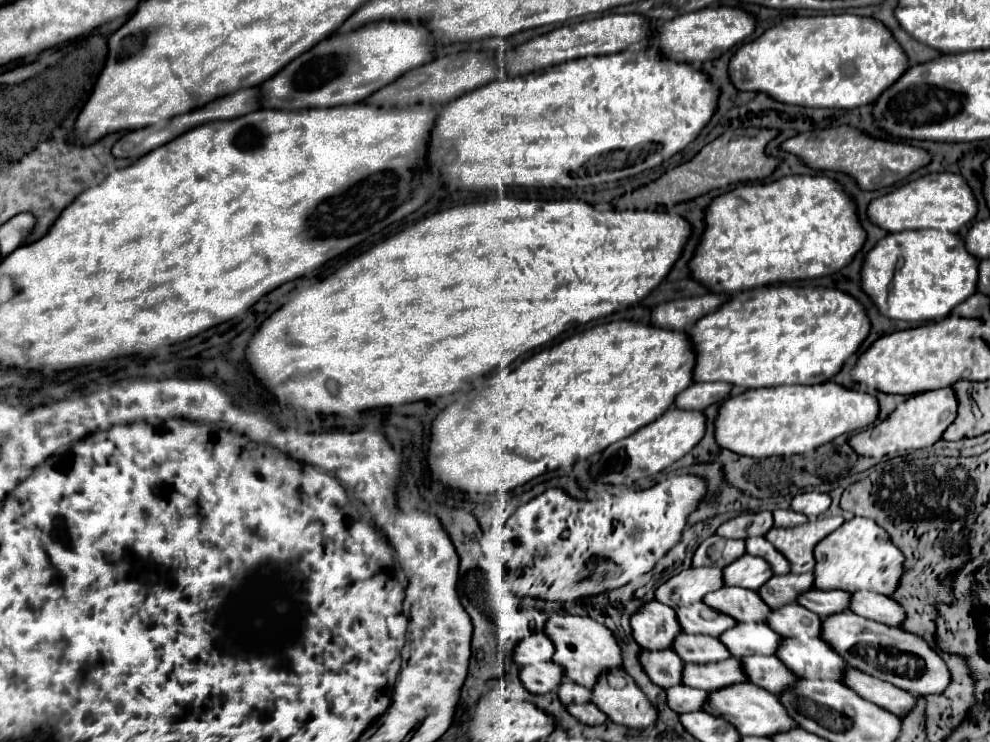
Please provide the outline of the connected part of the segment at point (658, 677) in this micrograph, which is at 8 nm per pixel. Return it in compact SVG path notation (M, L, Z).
M671 649L641 651L639 663L643 663L643 671L647 673L647 677L663 689L681 683L683 661L677 655L673 655Z

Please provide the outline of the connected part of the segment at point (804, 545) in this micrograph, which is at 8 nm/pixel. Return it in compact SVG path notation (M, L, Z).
M843 517L813 519L789 529L773 527L765 539L791 563L791 573L811 573L815 567L813 547L843 523Z

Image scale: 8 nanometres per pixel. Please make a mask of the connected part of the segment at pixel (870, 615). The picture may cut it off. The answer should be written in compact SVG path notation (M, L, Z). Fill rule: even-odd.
M855 591L851 593L849 611L855 615L861 615L865 619L897 627L905 619L905 611L899 603L895 603L891 597L871 593L871 591Z

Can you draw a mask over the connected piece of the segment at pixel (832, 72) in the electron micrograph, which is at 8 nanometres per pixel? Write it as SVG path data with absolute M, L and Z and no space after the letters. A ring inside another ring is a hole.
M815 15L789 17L769 27L757 39L741 45L729 59L729 79L739 91L765 93L785 105L855 109L873 103L889 85L907 71L907 57L883 23L857 15Z

